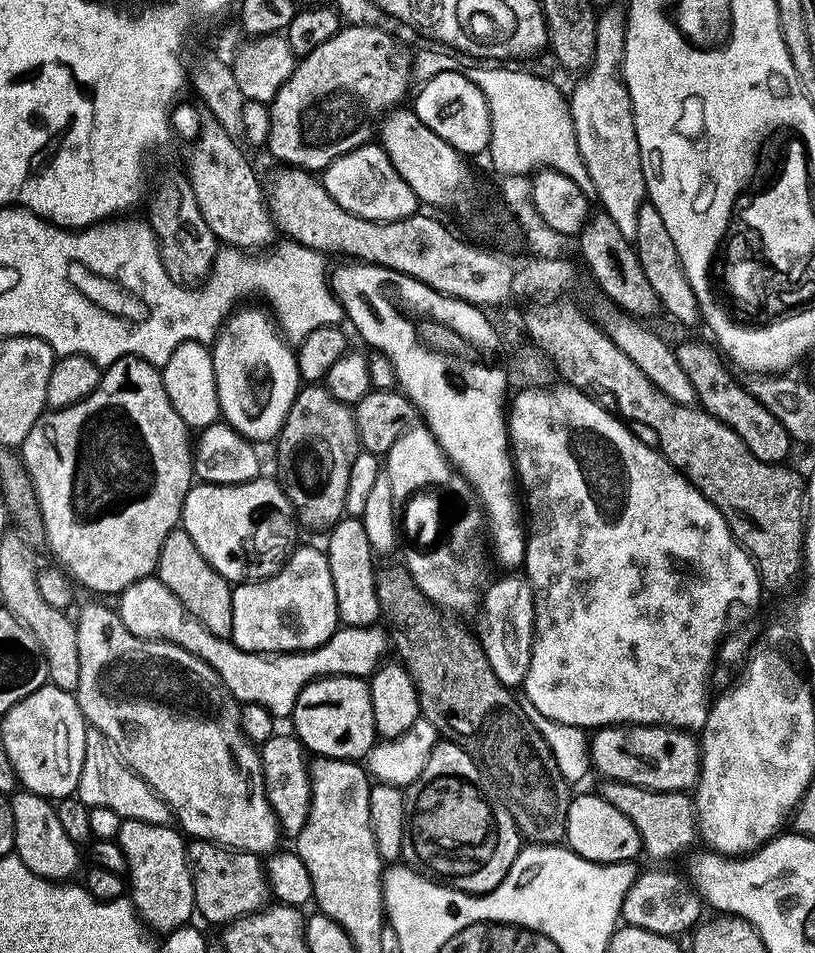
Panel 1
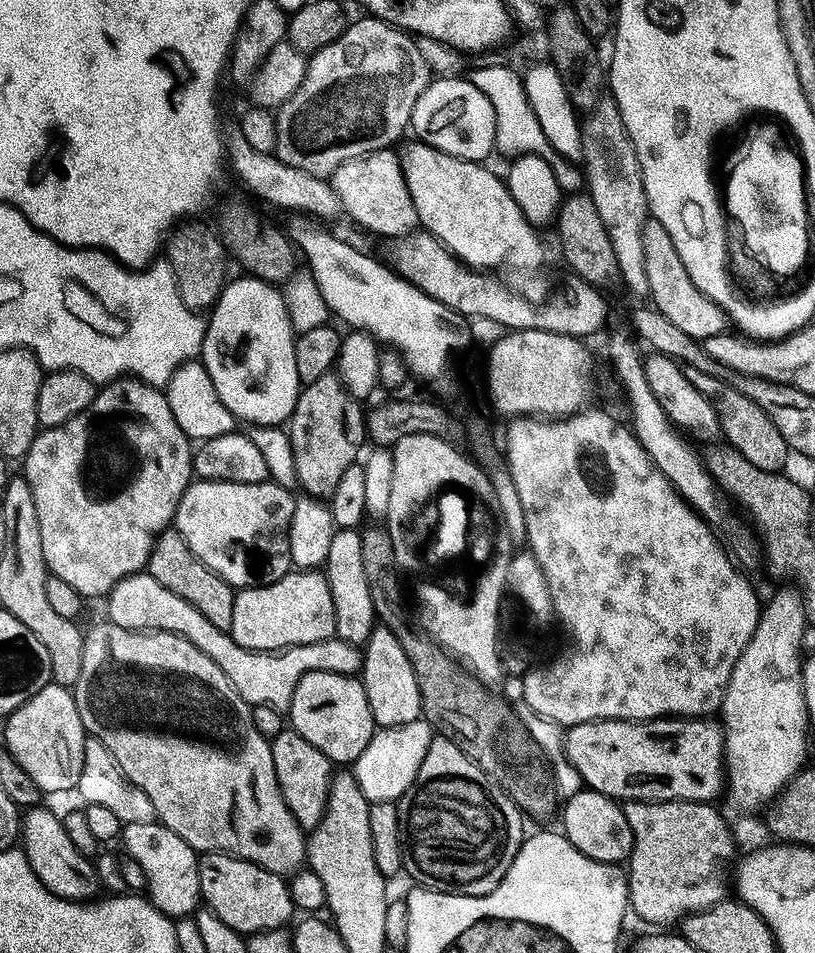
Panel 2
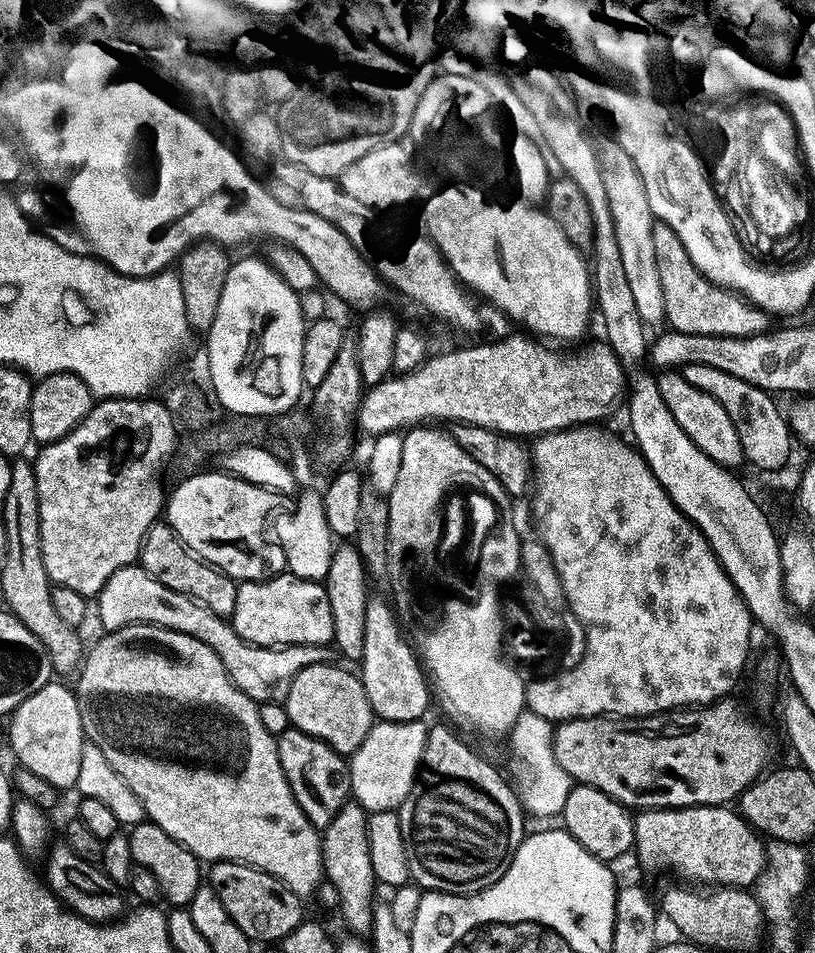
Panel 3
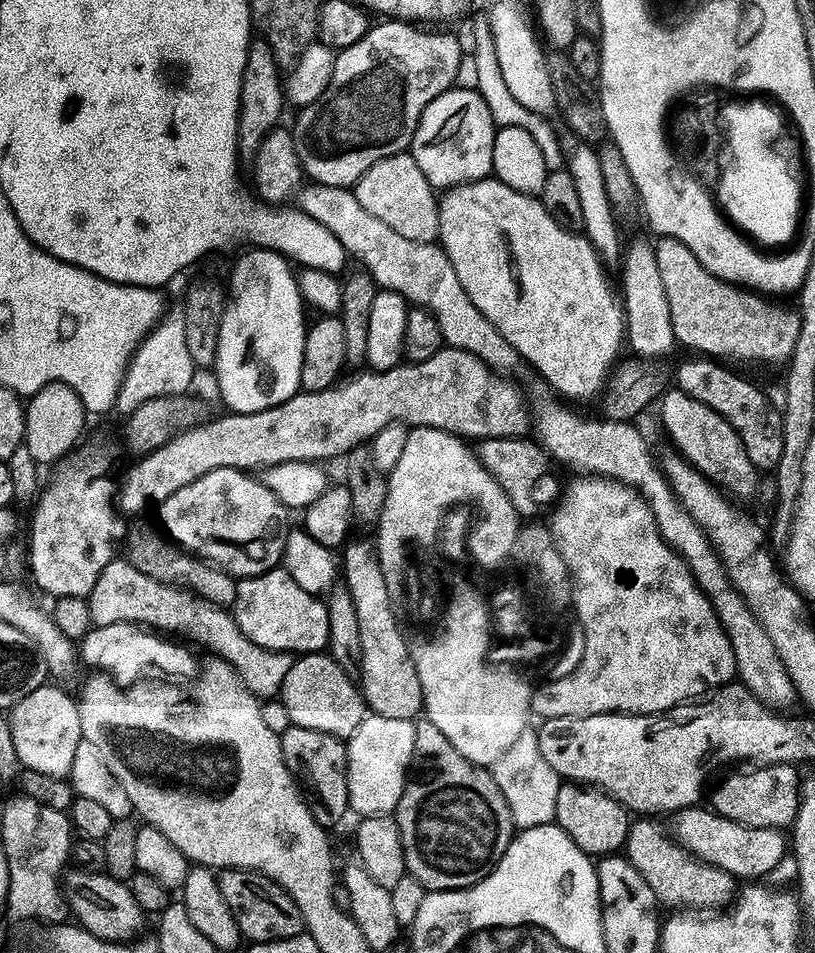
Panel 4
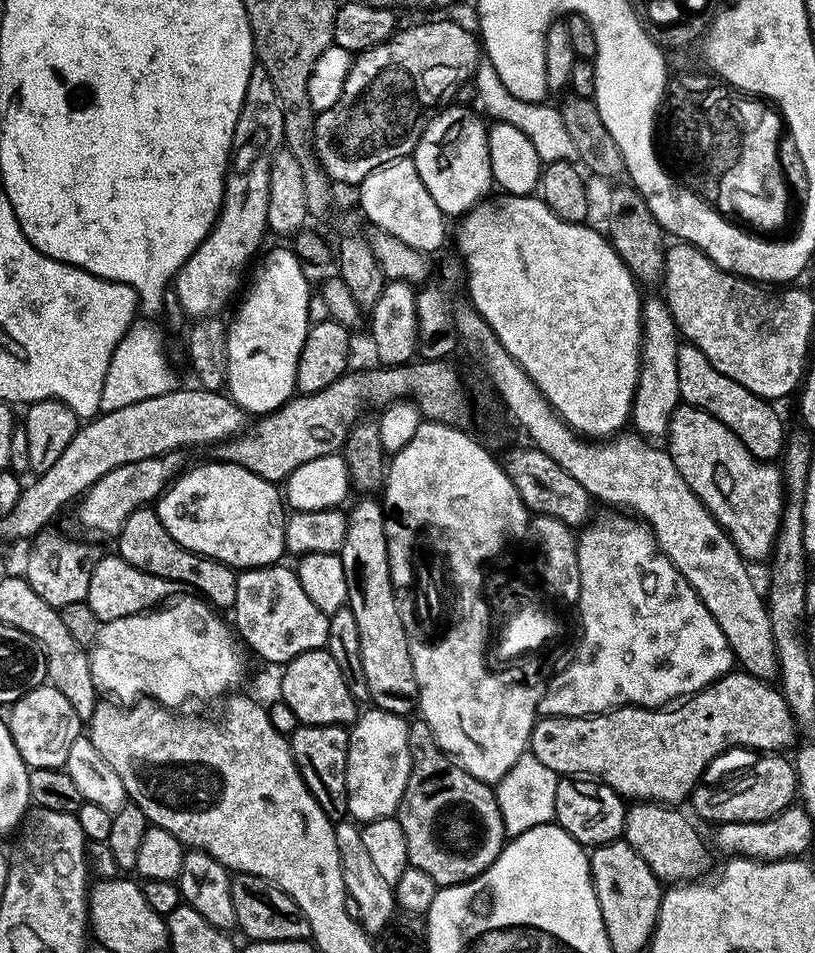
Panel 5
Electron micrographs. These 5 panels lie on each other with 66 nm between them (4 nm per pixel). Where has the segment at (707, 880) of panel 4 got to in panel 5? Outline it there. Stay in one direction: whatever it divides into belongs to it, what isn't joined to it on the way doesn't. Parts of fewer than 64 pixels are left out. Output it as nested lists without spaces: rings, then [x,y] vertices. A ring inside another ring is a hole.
[[[632,802],[624,813],[623,840],[642,854],[646,866],[650,866],[662,882],[691,882],[709,871],[708,852],[703,838],[696,833],[697,825],[679,810],[679,807],[662,803]]]

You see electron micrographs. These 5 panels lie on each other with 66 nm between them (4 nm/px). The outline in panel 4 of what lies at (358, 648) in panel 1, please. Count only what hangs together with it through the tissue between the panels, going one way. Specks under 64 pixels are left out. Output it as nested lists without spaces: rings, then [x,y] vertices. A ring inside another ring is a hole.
[[[117,558],[110,561],[102,570],[102,574],[98,574],[98,582],[94,582],[94,590],[86,599],[90,618],[97,628],[115,624],[135,624],[205,644],[209,648],[207,651],[227,662],[258,698],[275,697],[286,674],[290,674],[293,653],[275,652],[250,642],[250,638],[242,634],[235,615],[229,609],[206,602],[201,596],[195,596],[185,588],[175,588],[158,582],[142,574],[142,570],[129,564],[127,559]]]

